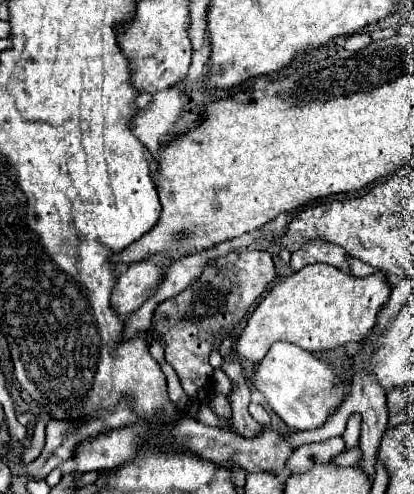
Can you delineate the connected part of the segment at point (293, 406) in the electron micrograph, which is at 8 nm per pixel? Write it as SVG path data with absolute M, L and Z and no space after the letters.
M275 343L265 359L255 365L251 385L263 393L269 407L295 431L307 431L321 427L331 413L341 405L343 397L349 393L347 383L333 383L331 365L315 359L309 351L293 343Z

